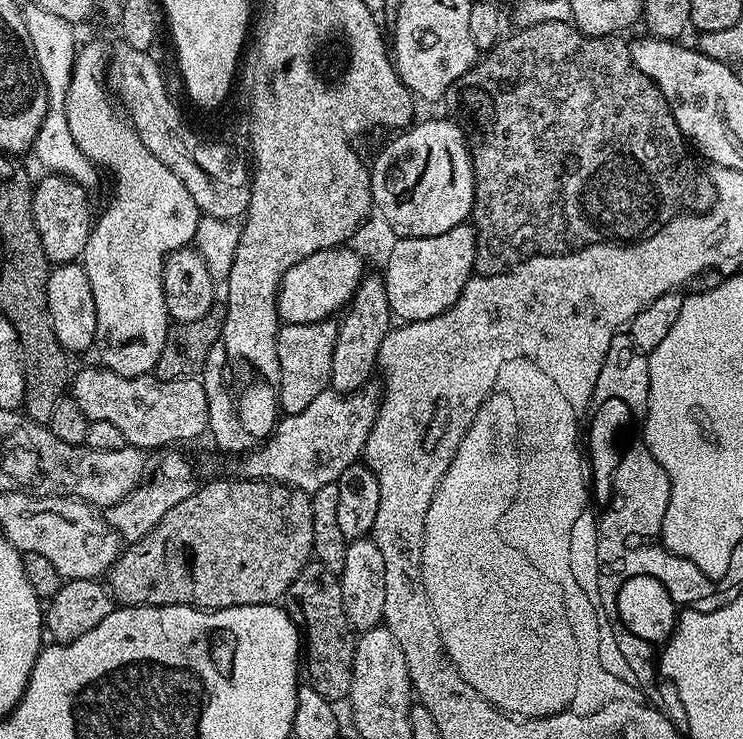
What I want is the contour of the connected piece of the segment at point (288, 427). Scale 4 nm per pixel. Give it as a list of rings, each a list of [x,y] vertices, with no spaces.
[[[329,390],[318,394],[306,410],[293,416],[285,415],[273,428],[271,436],[243,457],[243,475],[288,484],[309,494],[327,484],[335,484],[342,470],[361,459],[364,443],[376,421],[378,396],[368,391]]]

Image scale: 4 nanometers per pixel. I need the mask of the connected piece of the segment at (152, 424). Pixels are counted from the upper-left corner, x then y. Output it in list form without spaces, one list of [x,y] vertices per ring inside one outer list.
[[[103,366],[84,368],[73,375],[70,380],[70,395],[74,402],[86,414],[88,421],[110,422],[118,426],[122,434],[134,448],[167,449],[169,446],[180,446],[183,440],[196,440],[200,435],[208,432],[208,403],[206,390],[199,379],[191,380],[159,380],[155,374],[146,376],[123,376]]]

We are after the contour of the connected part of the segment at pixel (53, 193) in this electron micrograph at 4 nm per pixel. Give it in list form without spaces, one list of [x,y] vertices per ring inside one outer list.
[[[44,174],[41,180],[35,181],[32,190],[34,226],[38,226],[42,250],[46,250],[49,265],[75,264],[83,257],[94,223],[94,211],[88,205],[88,192],[85,185],[59,174]]]

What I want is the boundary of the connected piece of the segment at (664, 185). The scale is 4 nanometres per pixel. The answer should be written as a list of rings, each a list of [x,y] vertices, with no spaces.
[[[546,21],[540,25],[530,25],[528,28],[521,28],[513,31],[513,36],[505,35],[503,39],[493,45],[491,49],[485,51],[483,55],[477,59],[472,68],[466,74],[462,74],[462,78],[458,78],[448,87],[446,103],[453,108],[454,119],[461,128],[464,129],[465,137],[470,145],[472,154],[472,169],[474,170],[474,202],[472,203],[472,215],[470,223],[476,229],[476,267],[475,271],[482,276],[497,276],[503,272],[510,272],[517,264],[528,260],[531,256],[546,255],[563,255],[565,252],[579,252],[581,248],[588,248],[592,244],[602,244],[605,242],[632,242],[638,237],[651,236],[657,232],[662,226],[666,226],[670,221],[675,220],[685,210],[707,210],[711,208],[716,200],[716,187],[712,185],[711,175],[700,173],[700,168],[696,165],[697,157],[688,153],[690,149],[689,141],[685,140],[682,130],[678,126],[678,122],[674,122],[674,114],[670,110],[670,106],[666,102],[666,98],[662,94],[662,90],[658,90],[658,86],[650,78],[646,78],[646,74],[642,74],[642,70],[638,70],[638,66],[634,66],[634,58],[629,41],[621,38],[619,35],[614,36],[587,36],[586,33],[576,29],[576,25],[566,21]]]

